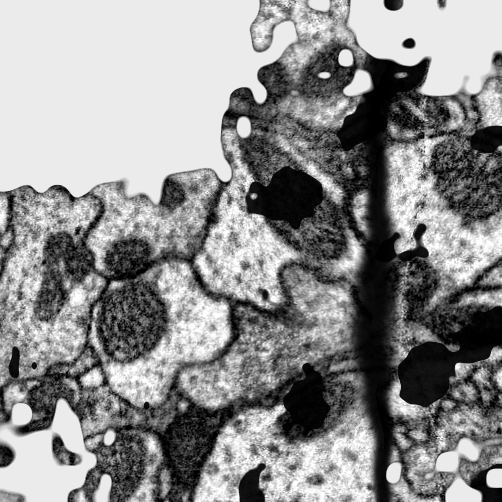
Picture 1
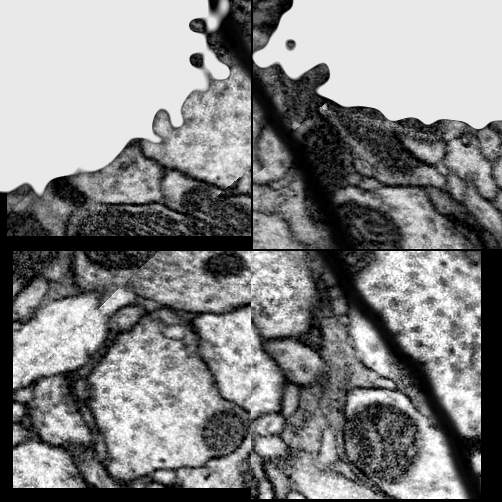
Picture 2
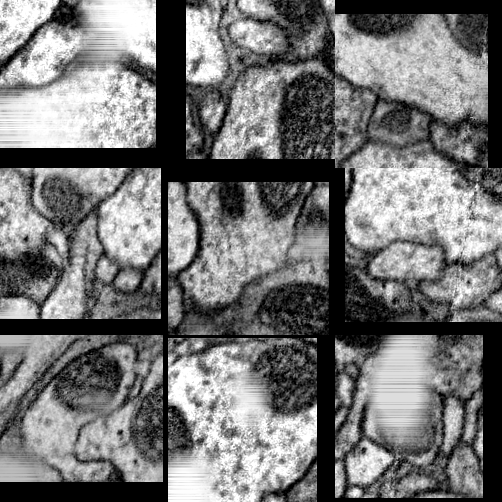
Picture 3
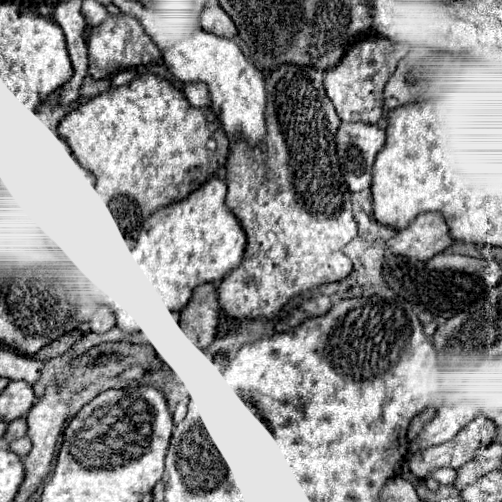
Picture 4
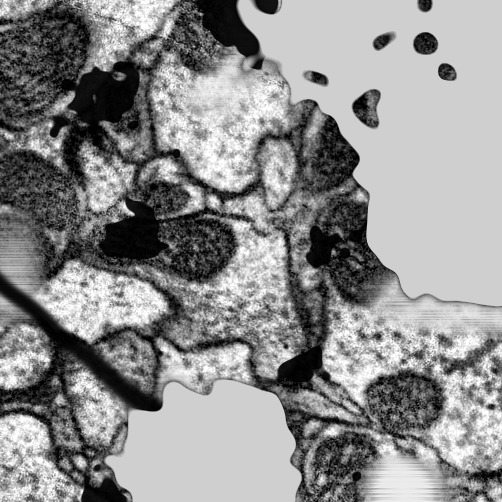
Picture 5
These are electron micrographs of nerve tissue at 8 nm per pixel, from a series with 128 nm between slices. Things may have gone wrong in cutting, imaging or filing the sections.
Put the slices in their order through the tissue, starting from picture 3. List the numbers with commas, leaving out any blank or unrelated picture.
3, 2, 4, 5, 1

